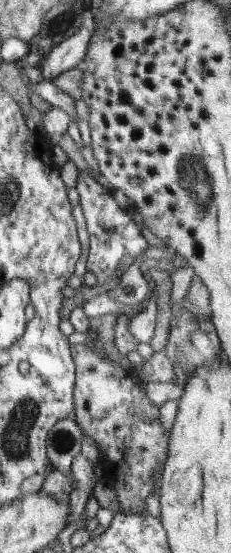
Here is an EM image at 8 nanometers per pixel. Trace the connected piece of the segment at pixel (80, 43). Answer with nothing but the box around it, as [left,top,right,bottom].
[42,25,91,81]

